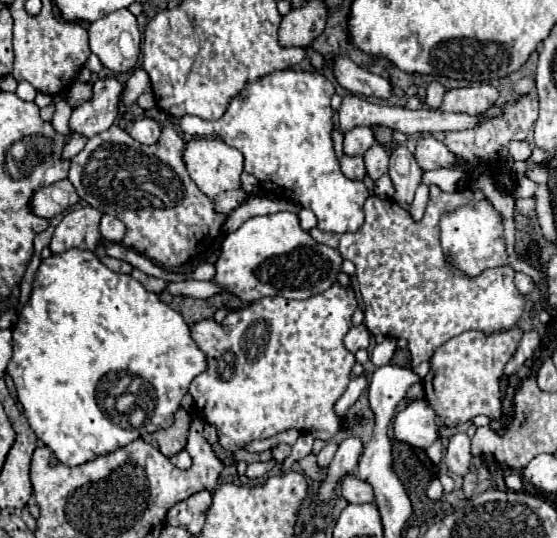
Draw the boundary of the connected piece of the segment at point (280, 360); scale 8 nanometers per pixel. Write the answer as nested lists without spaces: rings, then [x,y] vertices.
[[[334,282],[326,292],[314,294],[314,296],[310,296],[308,300],[288,300],[288,298],[284,298],[284,296],[260,298],[260,300],[252,302],[248,308],[230,312],[230,314],[224,318],[224,322],[222,322],[220,326],[218,326],[218,322],[216,322],[214,318],[208,318],[208,320],[196,322],[196,324],[190,328],[192,338],[196,340],[196,344],[208,354],[208,368],[206,368],[206,372],[202,372],[200,376],[194,378],[194,382],[190,384],[190,394],[192,394],[192,398],[194,398],[196,408],[204,414],[204,420],[206,420],[208,424],[216,426],[222,448],[234,452],[234,450],[238,450],[240,446],[248,444],[250,440],[272,438],[272,436],[276,436],[276,434],[280,434],[280,432],[284,432],[284,430],[290,430],[290,428],[294,428],[294,430],[298,430],[298,432],[310,432],[314,438],[324,440],[324,442],[330,440],[330,438],[338,432],[338,428],[340,428],[340,416],[336,414],[334,404],[336,404],[338,398],[344,394],[344,390],[346,390],[346,386],[348,386],[348,382],[350,382],[352,366],[356,364],[354,354],[352,354],[350,350],[346,350],[346,346],[344,346],[344,336],[346,336],[346,332],[348,332],[350,326],[352,326],[350,318],[352,318],[352,312],[356,310],[356,306],[358,306],[358,302],[356,302],[356,294],[354,294],[352,284],[342,286],[340,282]]]

